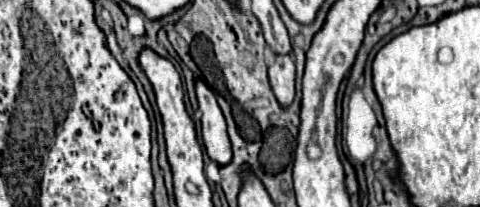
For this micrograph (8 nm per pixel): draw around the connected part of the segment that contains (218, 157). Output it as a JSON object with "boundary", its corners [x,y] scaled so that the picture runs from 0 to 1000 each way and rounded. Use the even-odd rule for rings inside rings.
{"boundary":[[[408,391],[408,469],[421,536],[421,671],[429,700],[429,739],[454,797],[479,797],[483,710],[471,643],[471,585],[454,517],[450,459],[425,391]]]}

